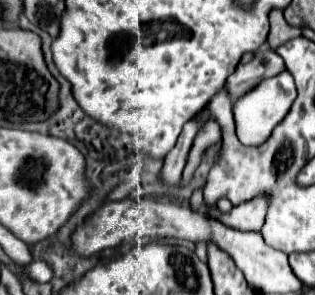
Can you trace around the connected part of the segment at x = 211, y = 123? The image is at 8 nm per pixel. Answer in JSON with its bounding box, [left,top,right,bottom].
[179,118,221,187]

